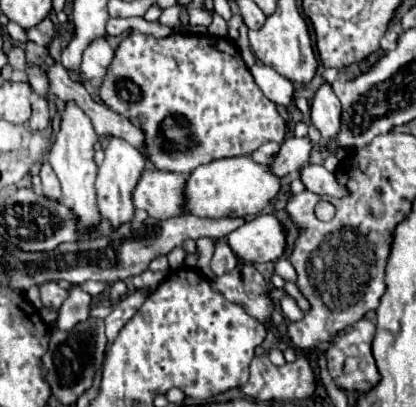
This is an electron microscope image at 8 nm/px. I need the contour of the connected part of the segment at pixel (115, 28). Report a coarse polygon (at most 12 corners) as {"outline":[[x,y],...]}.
{"outline":[[110,19],[108,35],[120,35],[132,29],[130,19]]}

